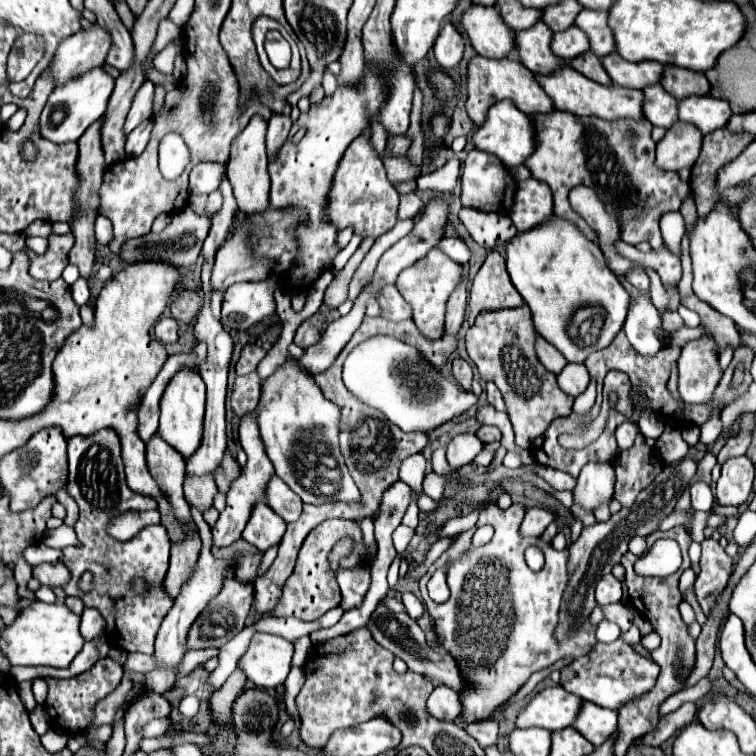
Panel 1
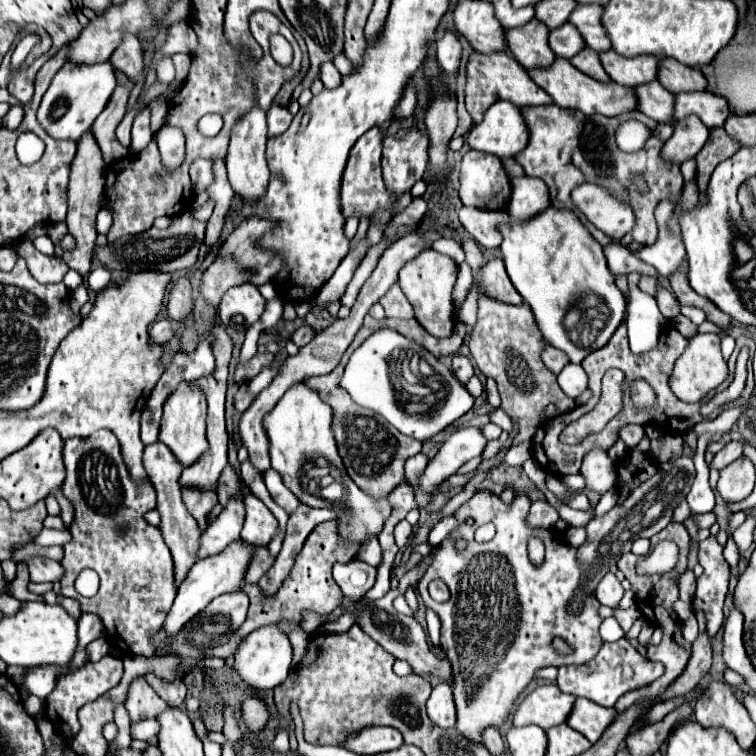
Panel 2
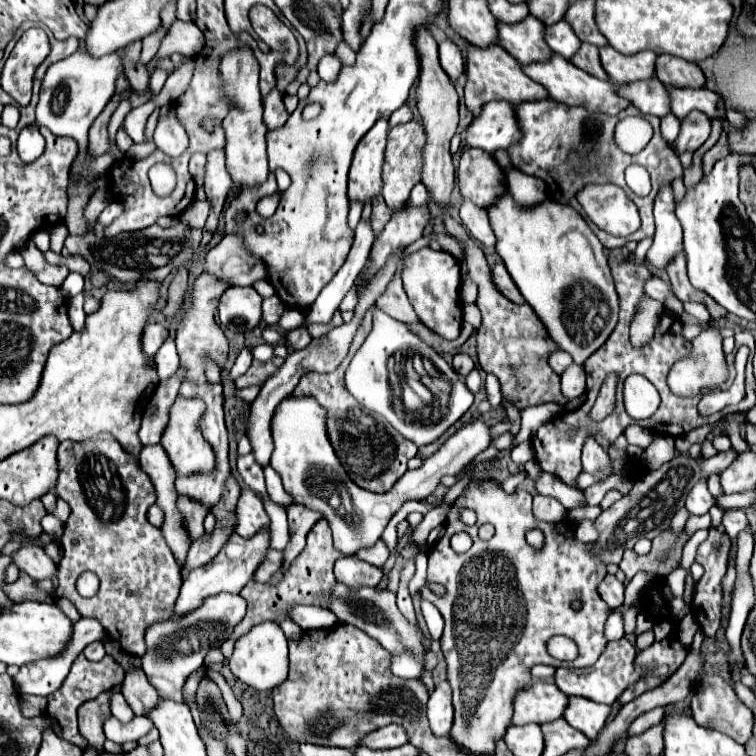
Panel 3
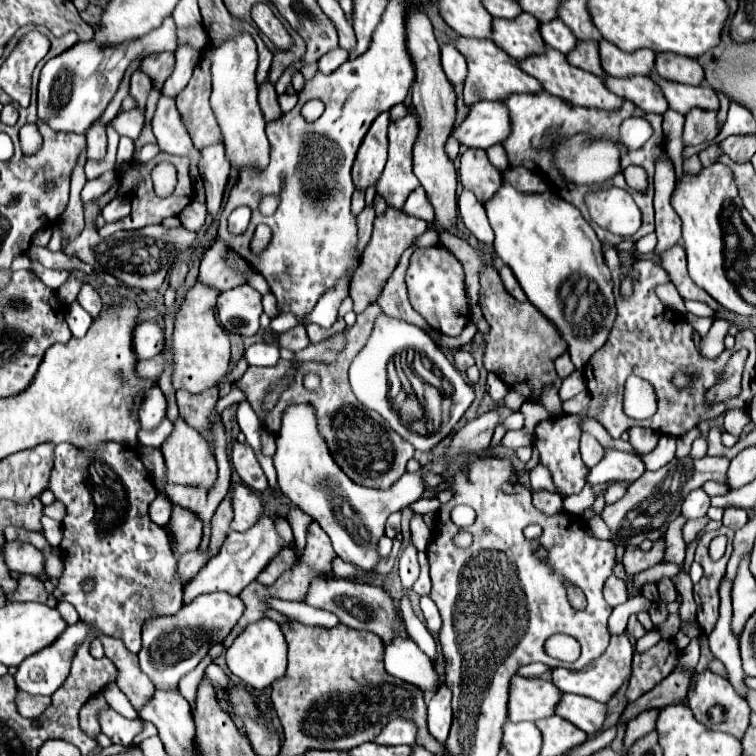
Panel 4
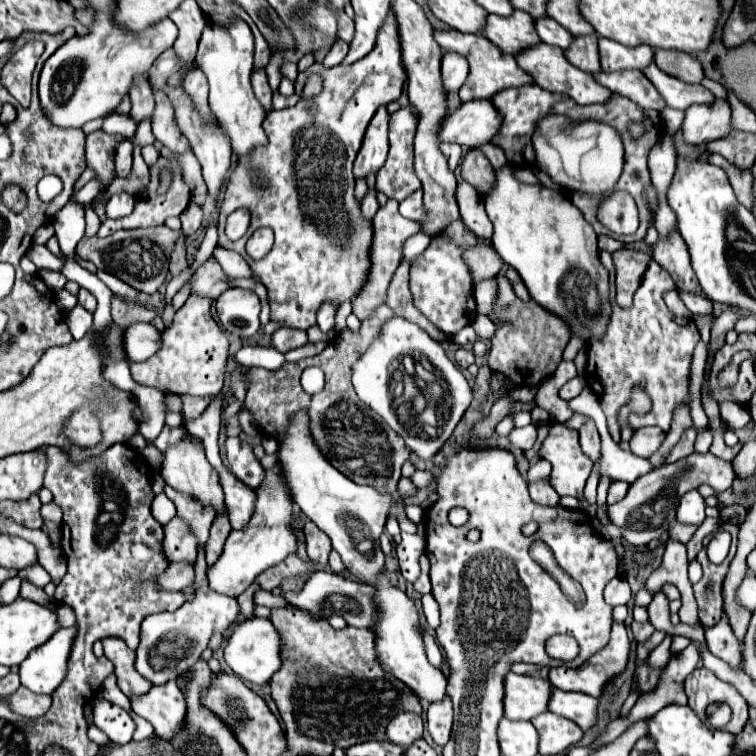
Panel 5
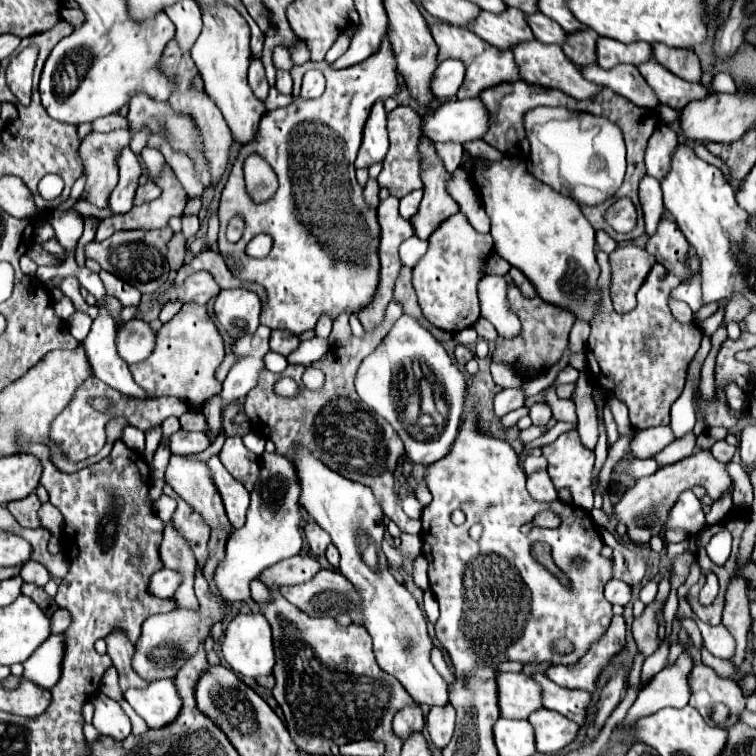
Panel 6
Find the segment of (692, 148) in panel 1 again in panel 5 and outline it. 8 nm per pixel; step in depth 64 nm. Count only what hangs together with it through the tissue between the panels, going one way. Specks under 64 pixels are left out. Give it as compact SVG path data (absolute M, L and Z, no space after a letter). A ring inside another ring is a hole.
M716 98L708 104L692 104L686 110L682 132L688 144L702 144L730 136L736 132L732 126L730 102L726 98Z

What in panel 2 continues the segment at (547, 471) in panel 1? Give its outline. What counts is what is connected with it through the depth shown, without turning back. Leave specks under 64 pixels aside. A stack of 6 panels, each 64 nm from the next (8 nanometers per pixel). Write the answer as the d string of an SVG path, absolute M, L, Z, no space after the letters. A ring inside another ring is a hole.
M574 474L574 476L560 476L560 480L564 482L564 484L568 484L572 490L576 490L576 492L582 492L584 488L586 488L586 480L584 480L584 476L582 474Z

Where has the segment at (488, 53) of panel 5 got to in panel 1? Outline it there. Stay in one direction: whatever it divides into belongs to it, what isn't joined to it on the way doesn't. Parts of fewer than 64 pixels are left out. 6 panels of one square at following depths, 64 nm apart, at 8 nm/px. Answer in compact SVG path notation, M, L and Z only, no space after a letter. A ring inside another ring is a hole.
M474 56L468 64L468 88L466 90L468 90L466 110L476 126L480 126L484 122L488 108L494 102L504 100L504 98L512 100L524 114L554 110L550 96L540 88L534 74L528 68L524 68L524 64L520 64L518 60L510 60L510 58L492 60L492 58L484 58L484 56Z

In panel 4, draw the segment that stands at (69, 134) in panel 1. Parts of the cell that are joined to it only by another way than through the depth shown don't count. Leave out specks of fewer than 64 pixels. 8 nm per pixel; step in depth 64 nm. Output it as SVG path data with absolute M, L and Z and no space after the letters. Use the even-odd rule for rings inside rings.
M172 16L163 21L160 28L144 34L142 38L130 40L124 46L108 44L100 46L96 40L76 42L72 48L64 50L56 58L48 60L40 74L38 84L38 114L50 128L60 132L76 132L84 134L92 122L106 110L114 94L118 92L126 70L146 58L148 54L173 51L177 48L176 24Z

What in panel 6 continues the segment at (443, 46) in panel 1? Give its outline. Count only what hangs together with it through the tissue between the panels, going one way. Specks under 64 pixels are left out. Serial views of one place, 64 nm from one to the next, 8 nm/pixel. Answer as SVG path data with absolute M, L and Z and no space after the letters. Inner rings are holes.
M450 58L438 64L430 82L430 90L438 100L454 98L462 80L464 80L464 64L460 60Z

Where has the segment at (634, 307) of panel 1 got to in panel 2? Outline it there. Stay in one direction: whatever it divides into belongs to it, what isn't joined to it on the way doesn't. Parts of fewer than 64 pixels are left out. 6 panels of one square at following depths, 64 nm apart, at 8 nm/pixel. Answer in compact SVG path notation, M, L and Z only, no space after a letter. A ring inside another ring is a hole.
M632 272L630 280L630 302L628 302L628 340L634 352L648 352L658 344L658 334L666 326L656 300L638 290L638 280L642 272Z

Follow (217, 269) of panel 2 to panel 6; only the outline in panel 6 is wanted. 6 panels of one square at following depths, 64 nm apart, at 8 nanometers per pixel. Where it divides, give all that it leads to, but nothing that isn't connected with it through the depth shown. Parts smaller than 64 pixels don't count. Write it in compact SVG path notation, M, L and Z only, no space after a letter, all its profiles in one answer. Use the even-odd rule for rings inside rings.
M184 304L182 310L158 330L154 352L144 362L132 364L130 372L134 382L148 396L174 396L186 400L190 408L200 408L220 392L220 384L214 380L214 370L222 360L224 342L214 322L208 318L206 306Z

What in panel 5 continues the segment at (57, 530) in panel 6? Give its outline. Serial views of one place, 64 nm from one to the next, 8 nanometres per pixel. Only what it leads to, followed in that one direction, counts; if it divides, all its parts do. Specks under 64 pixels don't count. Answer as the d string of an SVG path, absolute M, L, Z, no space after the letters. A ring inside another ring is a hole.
M50 502L50 504L42 506L42 518L50 520L54 524L60 524L62 522L62 512L60 512L60 508L54 502Z

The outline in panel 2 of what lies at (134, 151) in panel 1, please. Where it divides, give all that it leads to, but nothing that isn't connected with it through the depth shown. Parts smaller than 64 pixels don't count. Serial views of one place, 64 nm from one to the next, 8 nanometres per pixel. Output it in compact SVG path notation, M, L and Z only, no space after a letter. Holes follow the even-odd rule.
M150 106L140 110L132 122L132 148L146 148L152 140L150 132Z

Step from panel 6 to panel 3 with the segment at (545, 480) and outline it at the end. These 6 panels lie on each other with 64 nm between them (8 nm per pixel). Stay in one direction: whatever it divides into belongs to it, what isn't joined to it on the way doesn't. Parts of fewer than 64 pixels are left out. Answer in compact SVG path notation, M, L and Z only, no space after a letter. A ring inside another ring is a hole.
M534 496L534 516L544 522L556 522L566 516L566 508L552 496Z

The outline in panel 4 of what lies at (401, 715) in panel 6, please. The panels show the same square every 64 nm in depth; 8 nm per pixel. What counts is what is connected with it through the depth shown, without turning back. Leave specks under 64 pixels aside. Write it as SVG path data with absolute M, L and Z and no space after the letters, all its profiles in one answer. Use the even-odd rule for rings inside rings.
M394 718L388 726L382 728L380 736L376 736L374 742L386 744L386 746L398 746L398 744L412 746L416 744L416 736L418 736L418 726L412 720Z

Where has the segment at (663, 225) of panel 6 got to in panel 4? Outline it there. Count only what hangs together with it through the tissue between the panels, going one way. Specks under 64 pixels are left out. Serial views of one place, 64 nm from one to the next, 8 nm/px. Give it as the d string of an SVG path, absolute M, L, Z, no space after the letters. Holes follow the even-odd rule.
M674 244L672 248L668 248L662 256L660 256L660 264L664 266L664 270L668 272L672 284L676 286L678 294L682 298L690 298L690 300L702 300L708 306L716 310L720 310L720 304L716 304L716 300L712 300L712 296L708 296L700 286L694 284L694 280L688 274L686 268L686 252L682 244Z

